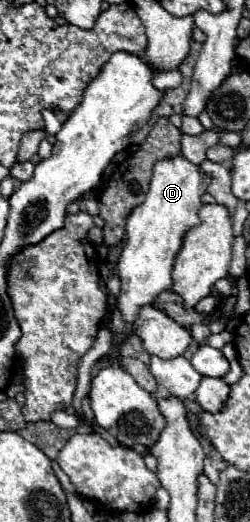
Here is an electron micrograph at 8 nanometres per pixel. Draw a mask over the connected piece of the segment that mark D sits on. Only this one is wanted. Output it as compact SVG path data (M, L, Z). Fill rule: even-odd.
M182 154L170 156L170 160L158 160L154 164L150 190L146 194L146 200L132 210L132 214L126 220L126 246L118 258L118 276L122 280L122 292L120 292L120 310L126 322L132 322L138 318L138 312L142 306L152 304L152 300L170 288L172 278L172 264L176 258L176 252L180 250L184 232L192 226L196 226L198 210L202 208L202 194L206 194L210 184L210 176L200 170L198 164L192 164Z

